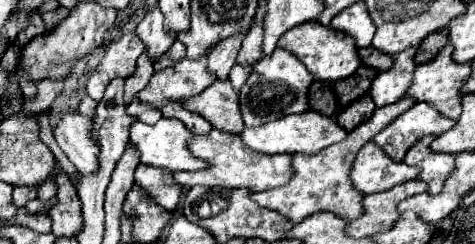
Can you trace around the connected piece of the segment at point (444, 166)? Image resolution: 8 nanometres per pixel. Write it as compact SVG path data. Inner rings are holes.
M424 137L420 139L412 151L408 151L408 155L404 157L404 163L408 165L416 165L422 169L420 177L422 181L426 181L430 185L430 193L436 195L444 189L444 183L448 179L448 175L452 173L454 167L454 159L456 155L448 155L448 153L434 153L430 151L430 143L436 137Z

